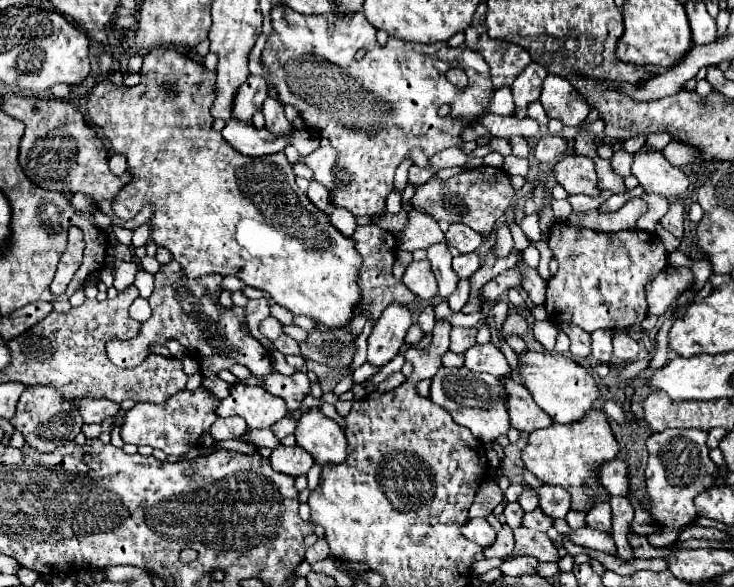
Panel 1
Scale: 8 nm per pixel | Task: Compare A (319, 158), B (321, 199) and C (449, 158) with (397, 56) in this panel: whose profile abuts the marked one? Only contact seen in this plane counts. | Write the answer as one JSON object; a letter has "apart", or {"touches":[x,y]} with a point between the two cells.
{"A":{"touches":[336,157]},"B":{"touches":[330,200]},"C":{"touches":[443,150]}}

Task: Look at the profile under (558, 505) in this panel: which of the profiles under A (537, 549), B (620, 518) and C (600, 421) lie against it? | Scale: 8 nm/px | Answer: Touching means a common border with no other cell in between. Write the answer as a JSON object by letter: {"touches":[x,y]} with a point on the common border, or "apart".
{"A":"apart","B":"apart","C":{"touches":[564,490]}}

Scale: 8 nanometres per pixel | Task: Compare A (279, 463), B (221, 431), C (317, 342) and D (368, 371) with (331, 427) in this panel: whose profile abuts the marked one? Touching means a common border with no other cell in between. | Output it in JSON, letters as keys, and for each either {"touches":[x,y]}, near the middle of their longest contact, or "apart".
{"A":{"touches":[306,451]},"B":"apart","C":"apart","D":"apart"}

